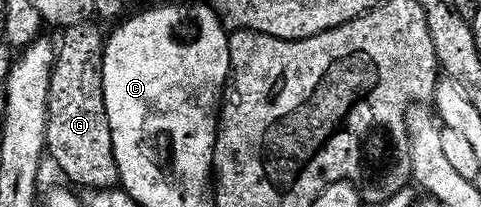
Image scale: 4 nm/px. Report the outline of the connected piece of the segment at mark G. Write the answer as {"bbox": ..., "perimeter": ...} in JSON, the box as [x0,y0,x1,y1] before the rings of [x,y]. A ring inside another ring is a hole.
{"bbox":[47,20,120,189],"perimeter":[[[90,20],[75,25],[73,28],[66,30],[62,34],[64,45],[61,44],[57,49],[55,59],[55,67],[51,74],[51,94],[49,95],[49,103],[47,104],[47,153],[53,160],[59,164],[59,169],[72,181],[72,186],[79,185],[83,189],[114,189],[120,184],[119,169],[115,166],[115,152],[113,151],[113,135],[109,127],[109,115],[105,111],[105,103],[103,102],[103,51],[105,48],[105,33],[102,33],[97,26],[93,25]]]}

